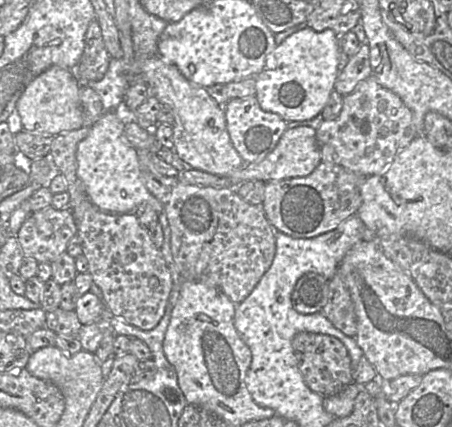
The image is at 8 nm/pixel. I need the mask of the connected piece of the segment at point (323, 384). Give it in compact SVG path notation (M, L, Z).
M315 334L306 348L299 370L313 392L326 397L353 382L351 358L346 346L328 334Z

